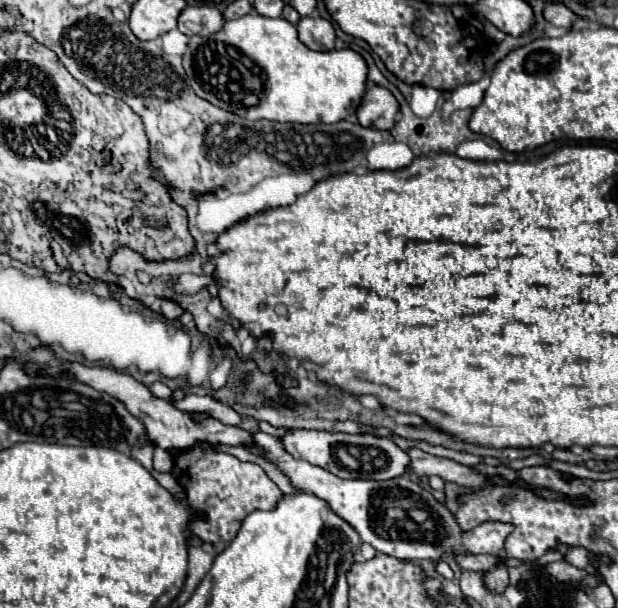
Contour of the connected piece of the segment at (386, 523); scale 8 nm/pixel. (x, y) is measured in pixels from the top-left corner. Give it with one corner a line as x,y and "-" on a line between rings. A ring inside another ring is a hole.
253,431
251,437
253,437
253,445
263,451
263,459
273,463
291,481
291,485
297,491
313,493
325,499
331,505
331,509
347,523
351,523
359,531
359,537
379,553
405,561
411,559
437,561
447,553
459,553
459,551
495,553
499,557
505,557
503,541
507,533
513,531
511,525
489,521
475,527
469,533
463,533
455,517
437,499
433,499
429,491
421,489
419,483
413,481
409,475
399,475
397,479
387,479
387,481
341,479
303,459
293,459
293,455
285,451
281,437
273,437
263,431

